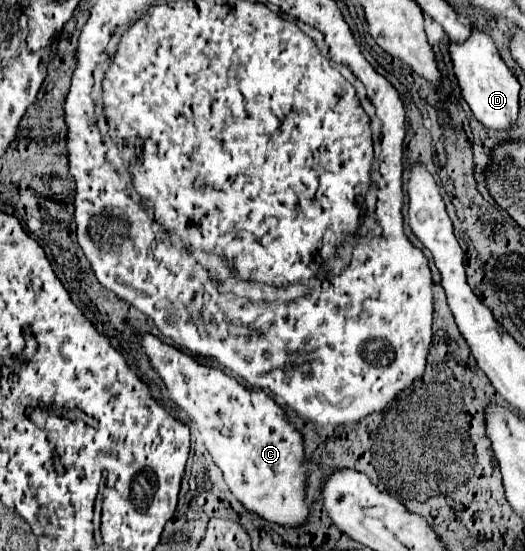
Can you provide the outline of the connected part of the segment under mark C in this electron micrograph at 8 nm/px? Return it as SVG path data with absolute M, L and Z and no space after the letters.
M141 333L141 349L149 357L151 367L163 379L169 397L175 405L185 411L185 415L197 425L201 439L211 453L215 465L223 471L223 477L231 489L231 493L249 509L261 515L267 521L297 527L307 521L309 507L305 505L305 469L303 469L303 439L301 433L285 419L283 409L263 391L245 389L233 377L225 375L215 367L207 367L197 363L187 353L179 351L173 345L167 345L153 337L151 333Z

